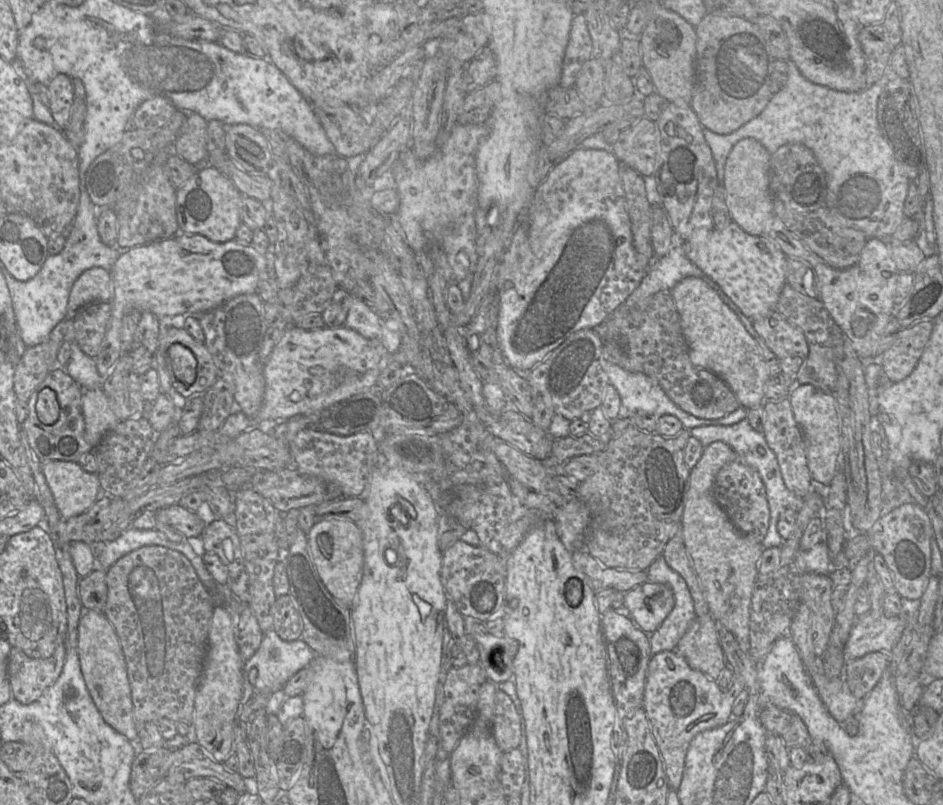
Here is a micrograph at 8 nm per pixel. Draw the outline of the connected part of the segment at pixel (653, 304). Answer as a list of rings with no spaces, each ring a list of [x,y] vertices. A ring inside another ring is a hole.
[[[670,291],[655,293],[644,311],[630,309],[623,302],[604,322],[606,359],[626,371],[643,373],[655,380],[681,410],[696,418],[715,420],[740,407],[736,395],[722,378],[692,365]]]

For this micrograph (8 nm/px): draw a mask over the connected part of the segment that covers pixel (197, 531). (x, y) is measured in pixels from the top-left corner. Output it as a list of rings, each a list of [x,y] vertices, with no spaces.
[[[172,505],[157,511],[156,519],[169,524],[187,539],[201,537],[206,527],[196,512],[189,511],[180,505]]]

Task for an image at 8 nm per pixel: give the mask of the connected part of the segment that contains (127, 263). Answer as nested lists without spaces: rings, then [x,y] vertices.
[[[181,232],[170,238],[122,251],[110,270],[112,280],[111,316],[101,349],[94,358],[98,373],[103,379],[107,378],[123,353],[120,337],[122,319],[132,309],[140,312],[149,311],[158,319],[173,318],[179,314],[204,313],[237,295],[257,292],[260,275],[267,269],[267,266],[267,258],[252,244],[242,244],[236,240],[219,243],[200,234]]]

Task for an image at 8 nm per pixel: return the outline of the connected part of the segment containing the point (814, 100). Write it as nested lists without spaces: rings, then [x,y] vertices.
[[[897,46],[889,59],[884,75],[867,89],[848,93],[833,90],[807,80],[792,60],[787,60],[787,80],[785,85],[773,94],[763,111],[736,131],[727,134],[716,134],[703,129],[704,138],[711,149],[715,162],[718,184],[724,183],[724,170],[728,155],[733,146],[744,138],[754,138],[760,142],[770,154],[780,146],[790,143],[801,143],[814,154],[823,169],[827,182],[826,203],[831,215],[843,226],[862,231],[867,238],[889,239],[901,224],[904,215],[904,204],[911,180],[904,174],[896,160],[892,148],[884,139],[878,123],[877,105],[886,84],[897,77],[909,79],[909,69],[905,50]]]

